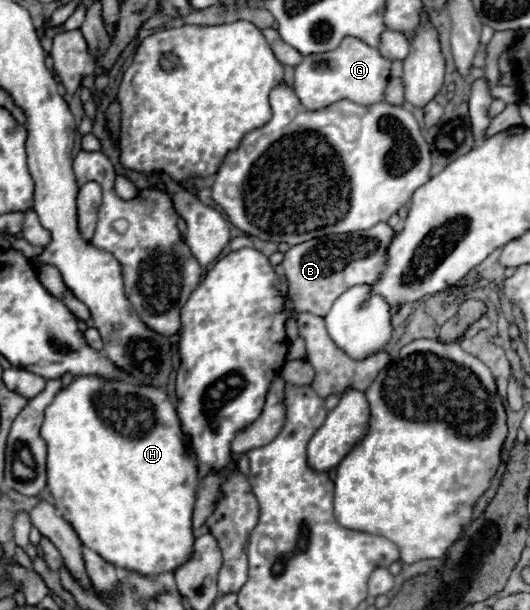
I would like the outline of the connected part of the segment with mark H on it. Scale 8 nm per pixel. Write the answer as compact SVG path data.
M78 376L72 380L72 384L64 390L60 390L54 398L54 402L46 408L46 418L40 430L40 436L48 444L48 490L54 496L54 506L58 514L72 524L82 544L94 552L98 552L106 562L114 564L116 568L128 568L136 570L146 576L158 576L166 572L174 572L178 564L184 564L190 558L190 552L194 550L194 532L192 532L192 510L196 500L196 488L200 484L198 474L198 462L196 456L192 458L192 450L188 446L188 438L182 432L182 424L176 414L176 406L168 400L164 390L152 388L152 386L134 386L124 380L104 380L96 376Z

